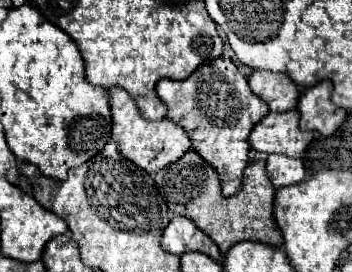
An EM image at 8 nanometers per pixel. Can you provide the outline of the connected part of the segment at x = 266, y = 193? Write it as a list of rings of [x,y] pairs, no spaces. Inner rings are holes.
[[[188,150],[178,162],[170,164],[164,170],[158,170],[156,176],[156,186],[166,200],[168,208],[174,214],[182,214],[198,228],[202,228],[210,238],[218,244],[222,252],[230,250],[234,244],[242,240],[258,240],[270,246],[282,246],[282,232],[272,216],[274,212],[274,194],[276,188],[272,186],[268,174],[266,174],[266,162],[264,160],[254,160],[246,166],[244,170],[244,182],[240,192],[236,196],[224,198],[222,196],[222,182],[218,178],[218,172],[214,166],[210,166],[206,160],[196,150]]]

